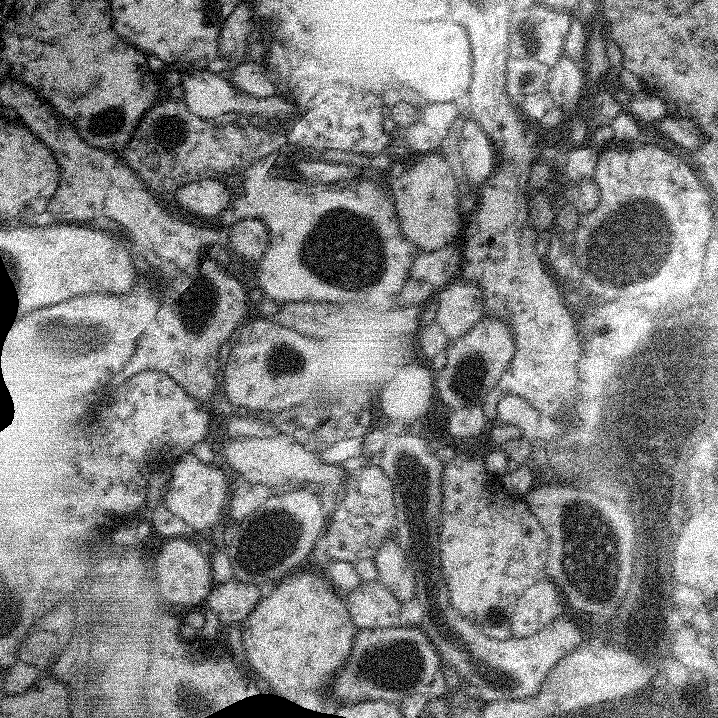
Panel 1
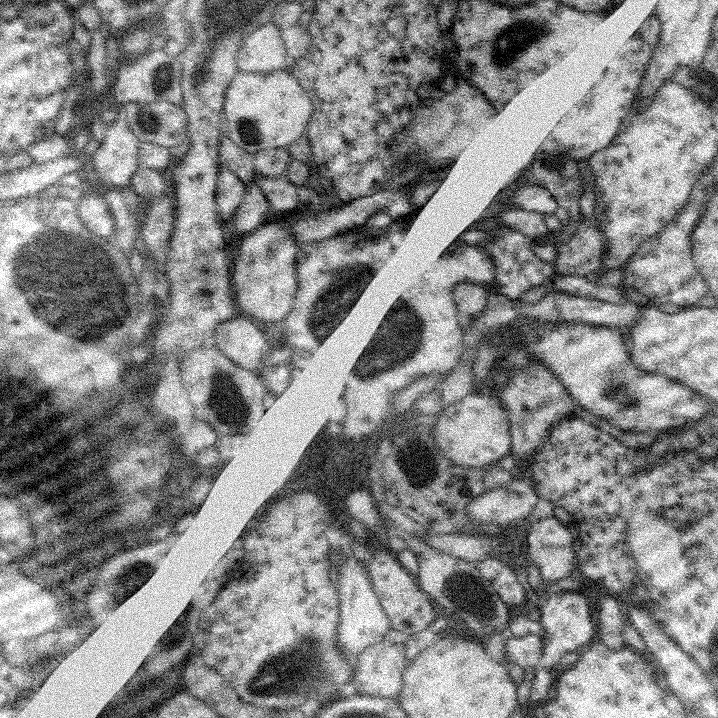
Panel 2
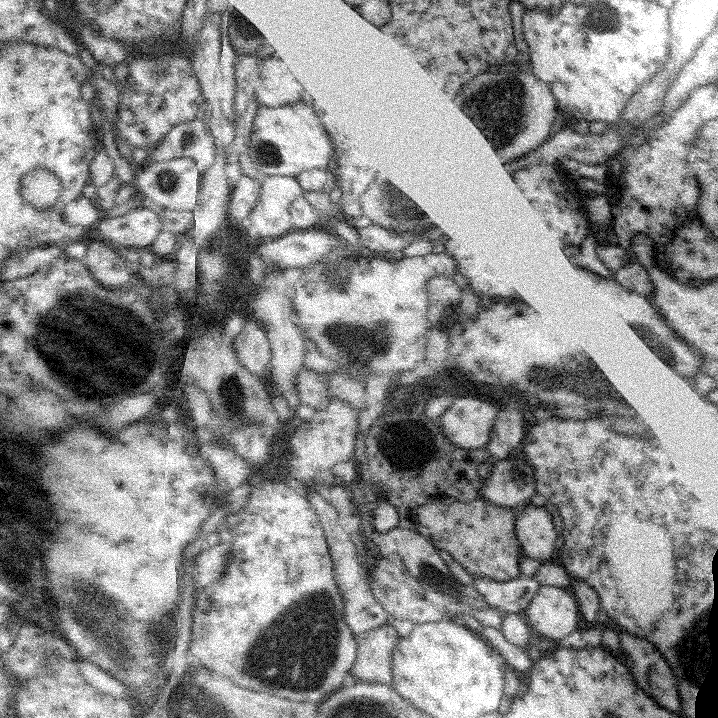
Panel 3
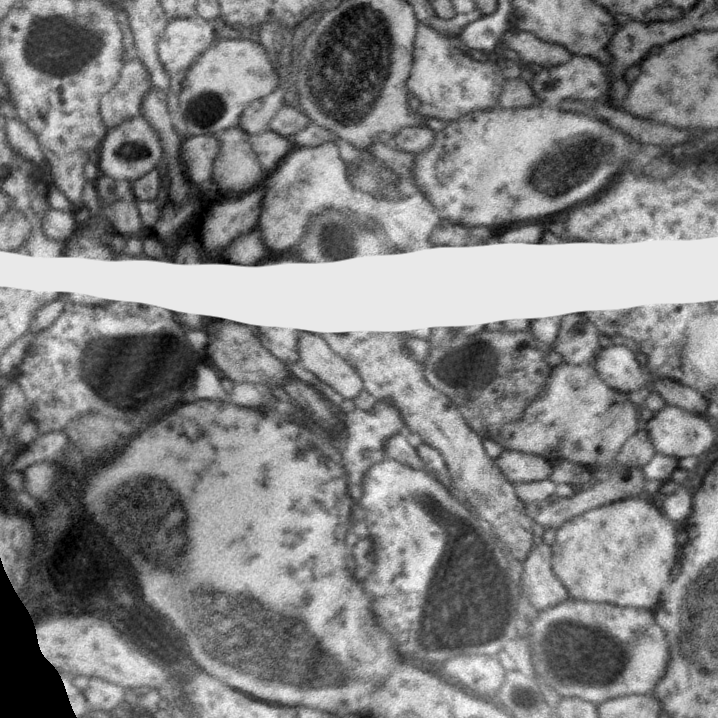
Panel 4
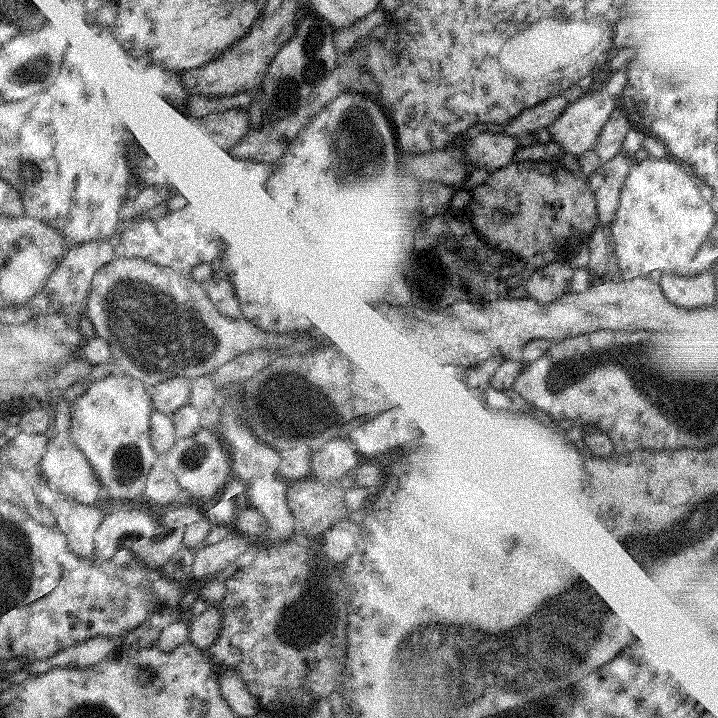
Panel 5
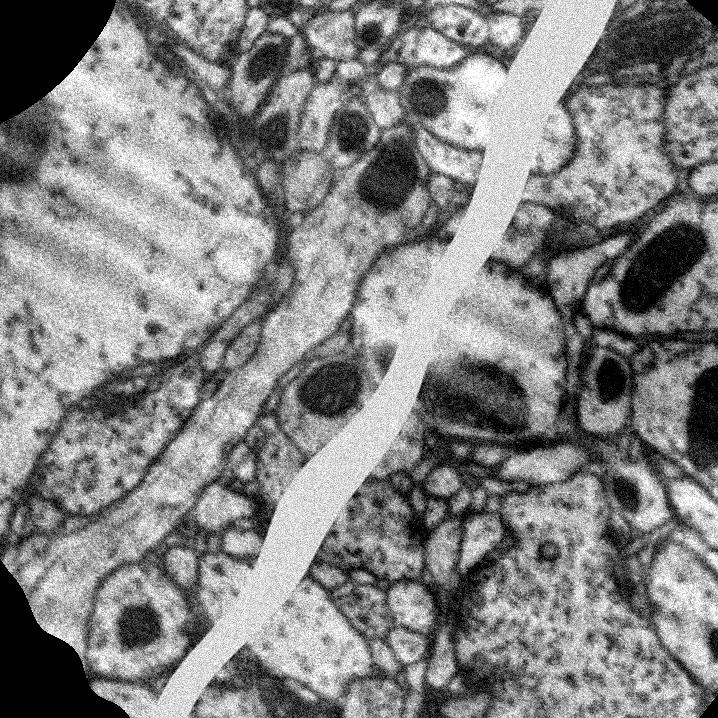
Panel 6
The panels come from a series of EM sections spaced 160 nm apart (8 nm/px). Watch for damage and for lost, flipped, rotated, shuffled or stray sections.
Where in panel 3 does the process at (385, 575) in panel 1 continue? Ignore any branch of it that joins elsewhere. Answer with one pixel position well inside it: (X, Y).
(362, 612)

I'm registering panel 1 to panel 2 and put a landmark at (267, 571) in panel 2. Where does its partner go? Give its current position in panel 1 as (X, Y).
(478, 495)

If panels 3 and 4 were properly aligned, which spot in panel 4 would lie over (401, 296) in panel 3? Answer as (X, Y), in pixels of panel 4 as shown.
(395, 167)

